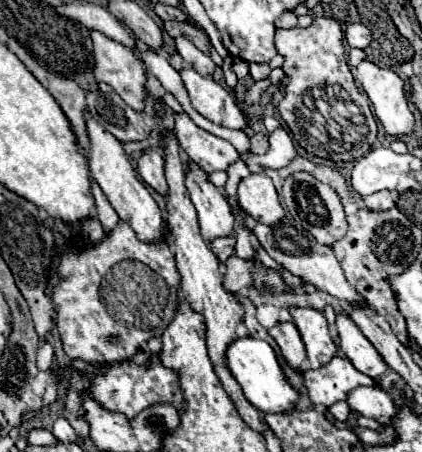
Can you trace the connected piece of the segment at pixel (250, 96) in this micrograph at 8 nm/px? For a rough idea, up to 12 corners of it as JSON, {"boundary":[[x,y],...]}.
{"boundary":[[269,80],[255,82],[245,92],[245,106],[257,104]]}

